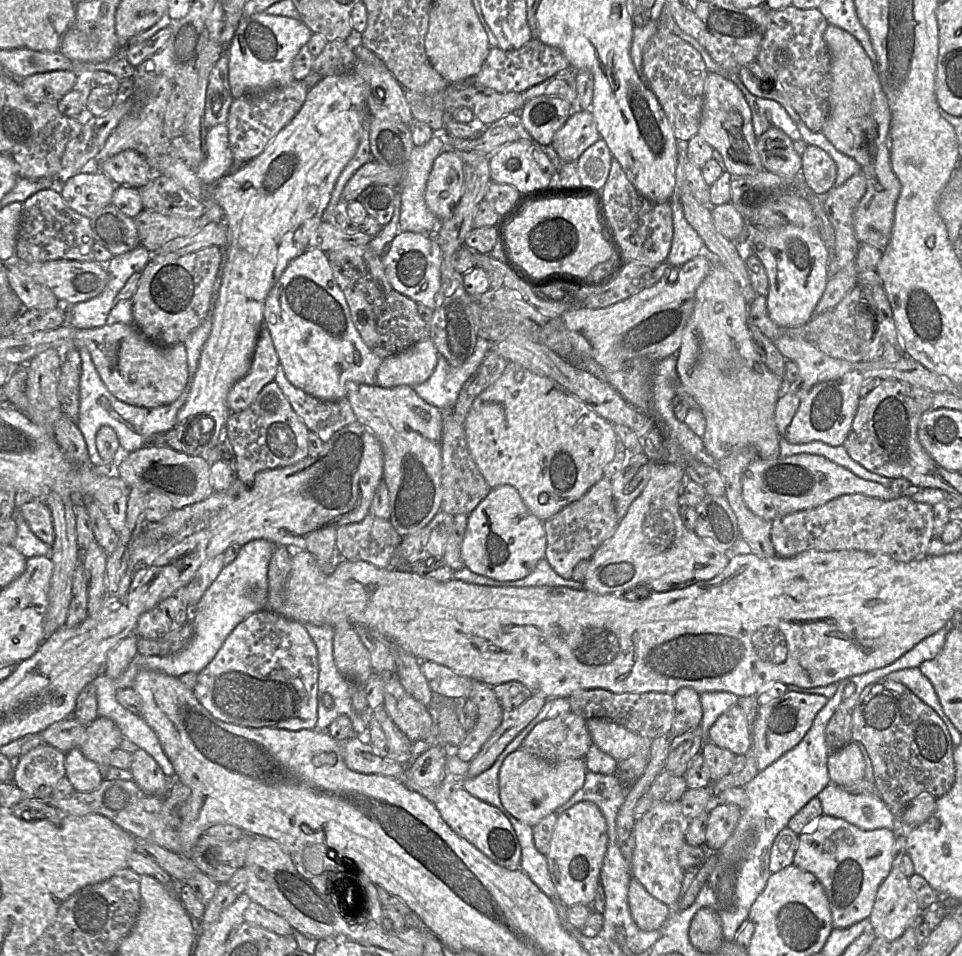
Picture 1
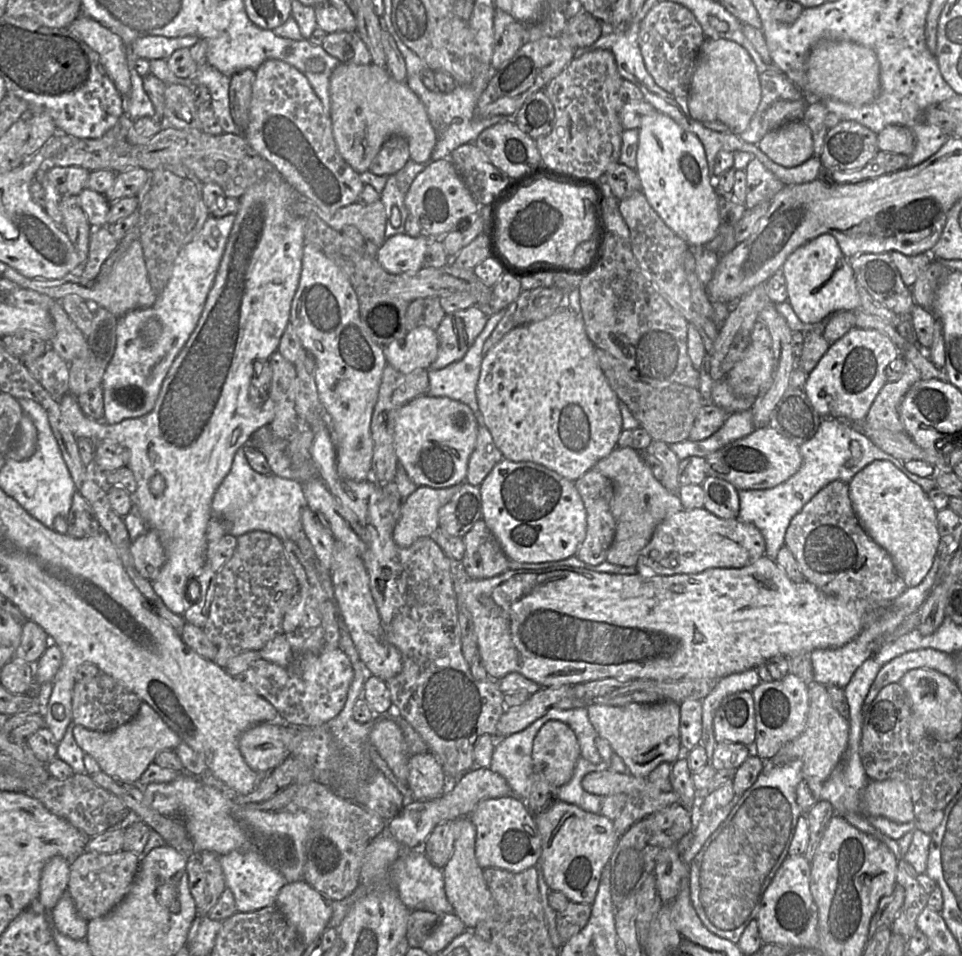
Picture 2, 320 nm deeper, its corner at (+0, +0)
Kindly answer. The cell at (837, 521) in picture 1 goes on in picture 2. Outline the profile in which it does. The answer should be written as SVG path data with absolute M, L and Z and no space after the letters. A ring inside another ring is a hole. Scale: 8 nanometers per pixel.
M835 480L826 485L792 518L785 534L785 545L792 552L806 580L826 595L865 601L873 609L884 609L907 589L890 555L860 525L849 497L848 484L843 481Z

